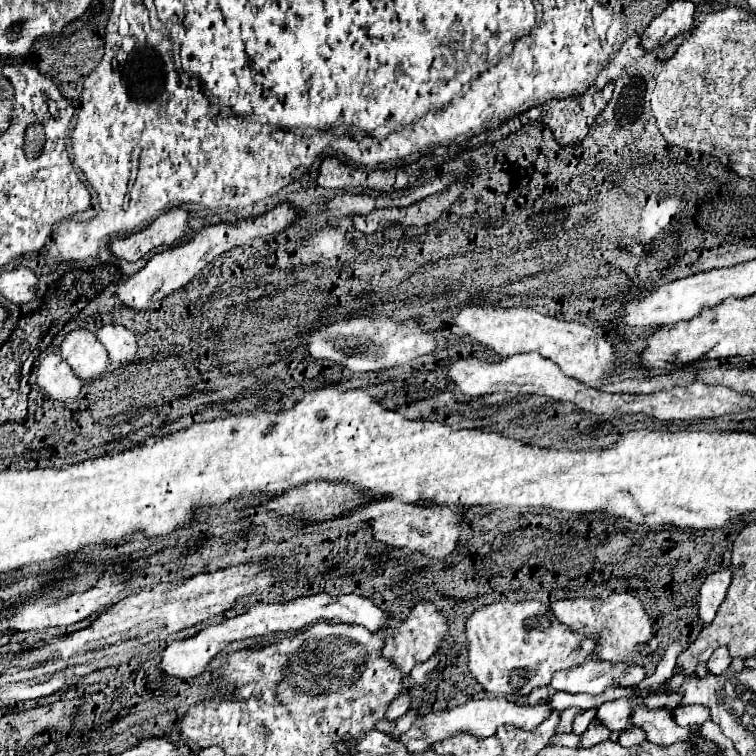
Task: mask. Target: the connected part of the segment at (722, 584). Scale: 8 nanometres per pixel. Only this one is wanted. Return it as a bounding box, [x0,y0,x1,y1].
[698,570,730,626]

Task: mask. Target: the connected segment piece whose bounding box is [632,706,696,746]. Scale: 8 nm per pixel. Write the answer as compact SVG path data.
M636 706L632 712L632 720L646 732L648 742L654 742L658 746L672 746L674 742L692 742L692 736L696 734L696 730L692 730L690 726L678 726L674 722L672 712L666 708L648 710L644 706Z

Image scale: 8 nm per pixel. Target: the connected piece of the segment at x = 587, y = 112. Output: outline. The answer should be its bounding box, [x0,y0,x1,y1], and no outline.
[534,82,614,146]

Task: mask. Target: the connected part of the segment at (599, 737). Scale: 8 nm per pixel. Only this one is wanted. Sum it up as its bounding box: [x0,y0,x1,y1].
[580,726,610,748]

